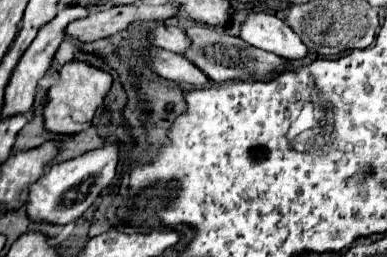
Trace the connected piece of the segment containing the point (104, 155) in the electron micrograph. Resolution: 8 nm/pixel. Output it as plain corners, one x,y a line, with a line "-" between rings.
107,142
99,150
91,150
77,158
53,164
49,170
49,176
45,174
31,188
29,202
27,202
29,218
47,220
47,222
55,222
55,224
67,224
67,222
79,218
95,202
95,198
101,194
101,190
105,190
113,182
117,162
119,162
119,144

